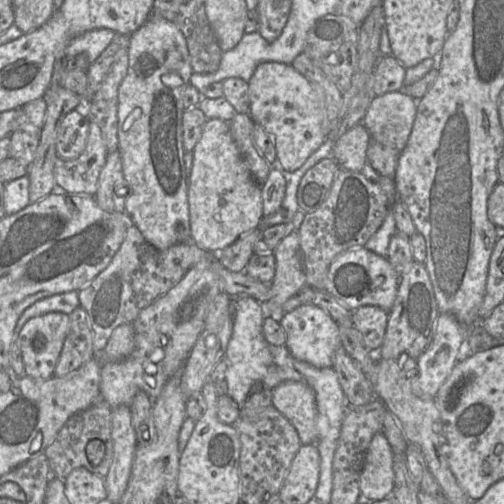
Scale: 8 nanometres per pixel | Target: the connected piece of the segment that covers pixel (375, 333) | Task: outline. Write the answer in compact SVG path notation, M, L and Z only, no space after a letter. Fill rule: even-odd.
M363 306L353 312L354 327L362 334L365 346L371 352L378 352L383 344L389 312L378 306Z

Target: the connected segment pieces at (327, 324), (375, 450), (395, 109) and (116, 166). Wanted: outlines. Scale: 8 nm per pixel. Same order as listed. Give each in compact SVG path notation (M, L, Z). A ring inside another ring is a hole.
M303 304L293 311L283 314L279 322L286 335L285 345L295 359L318 368L332 368L334 355L343 346L339 324L324 310L315 305Z
M383 432L376 433L368 447L360 477L363 501L374 502L387 499L393 494L395 473L394 453Z
M403 90L376 96L363 119L372 140L402 152L417 115L418 100Z
M118 150L108 152L94 195L100 208L107 212L125 212L128 183L123 174L122 159Z

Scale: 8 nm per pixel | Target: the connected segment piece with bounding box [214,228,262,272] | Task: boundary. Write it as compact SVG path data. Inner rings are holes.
M255 228L247 234L241 235L235 243L221 250L218 254L214 254L214 256L224 268L231 272L245 271L254 254L253 247L261 231L260 228Z

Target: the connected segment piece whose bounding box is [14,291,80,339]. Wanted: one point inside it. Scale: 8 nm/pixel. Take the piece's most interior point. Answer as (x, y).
(67, 302)

